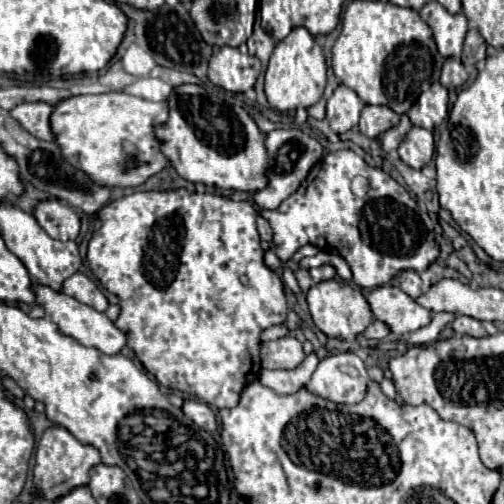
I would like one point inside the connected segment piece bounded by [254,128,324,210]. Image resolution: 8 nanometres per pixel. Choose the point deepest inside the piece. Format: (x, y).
(292, 153)

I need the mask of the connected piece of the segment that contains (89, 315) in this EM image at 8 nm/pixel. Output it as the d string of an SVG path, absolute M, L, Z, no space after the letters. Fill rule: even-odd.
M32 284L34 292L36 292L36 302L46 310L46 314L50 316L50 320L60 328L62 334L68 334L72 336L74 340L78 340L80 344L84 346L92 346L92 348L98 348L100 352L108 354L108 356L114 356L114 354L120 354L122 348L126 348L126 340L128 340L128 334L120 328L116 328L116 324L104 314L104 312L98 312L86 304L80 304L78 300L66 296L66 294L58 294L46 286L38 286L38 284Z

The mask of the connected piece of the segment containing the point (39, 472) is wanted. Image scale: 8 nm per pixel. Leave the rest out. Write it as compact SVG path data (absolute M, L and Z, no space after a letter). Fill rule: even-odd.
M50 426L42 440L36 446L36 464L34 464L34 474L32 474L32 496L36 498L46 498L50 502L58 502L62 496L70 494L74 488L86 486L90 476L90 468L100 464L100 454L94 446L86 446L78 442L66 428L62 426Z

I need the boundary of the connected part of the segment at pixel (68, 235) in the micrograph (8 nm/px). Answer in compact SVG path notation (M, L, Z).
M60 200L40 202L34 210L34 218L56 240L76 240L80 232L80 216Z

